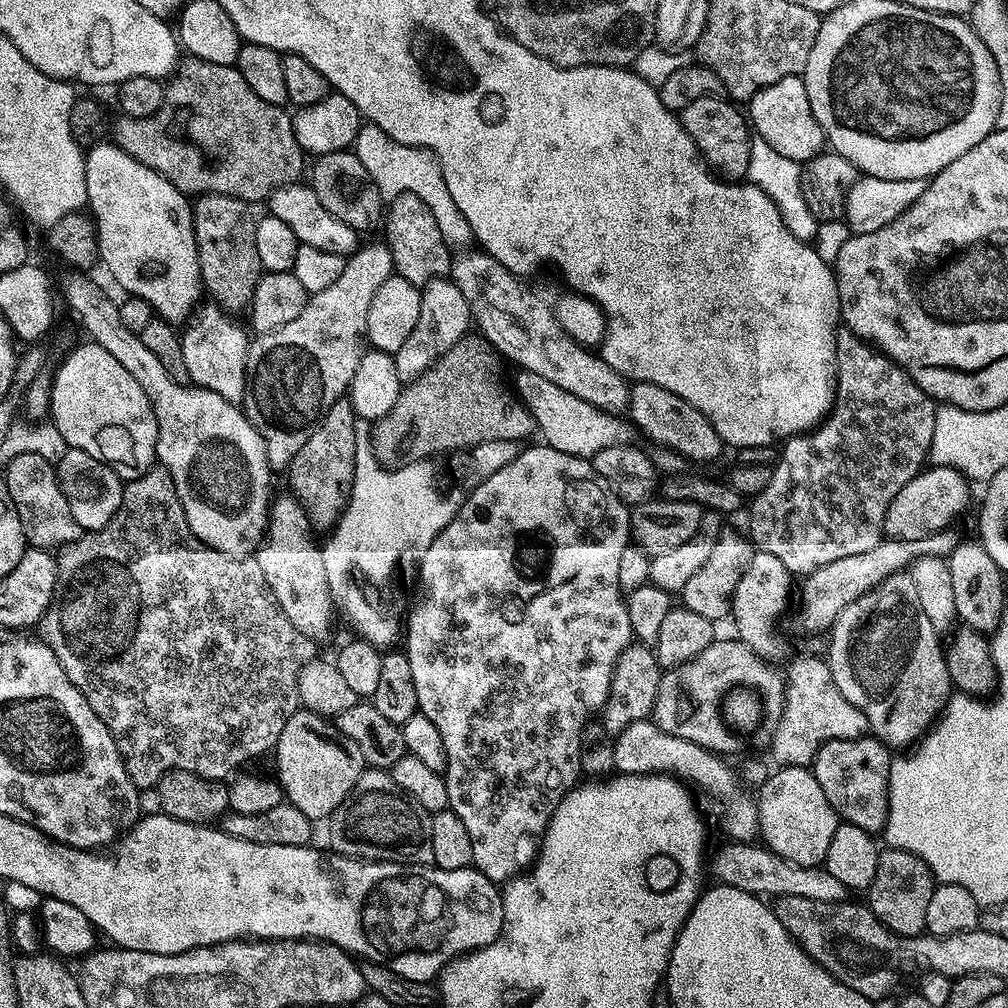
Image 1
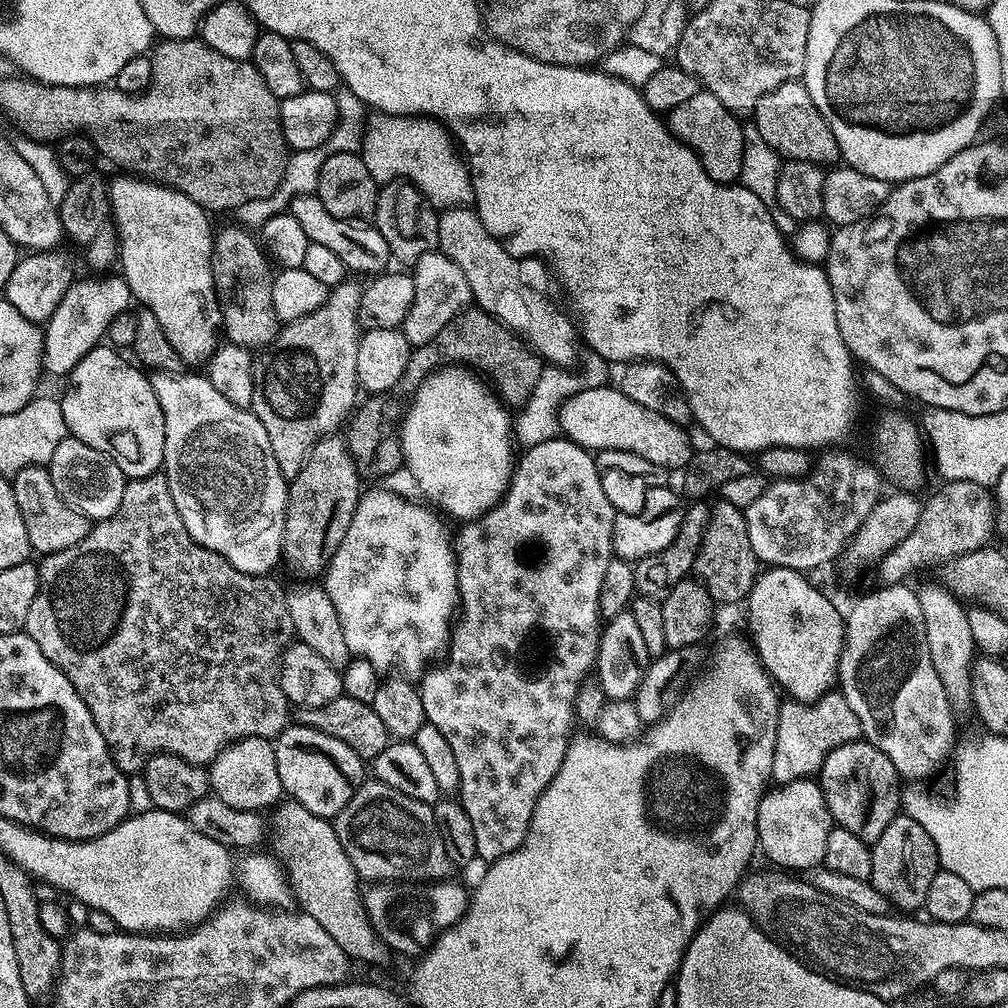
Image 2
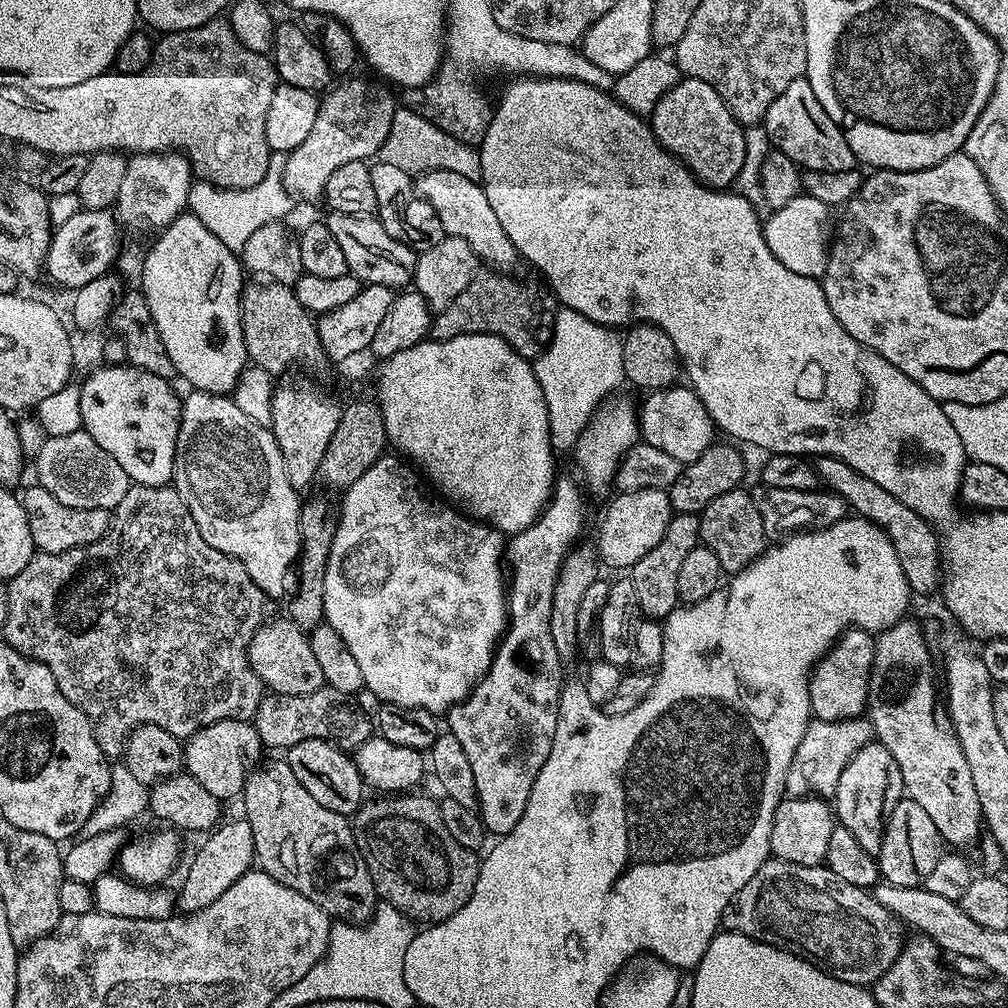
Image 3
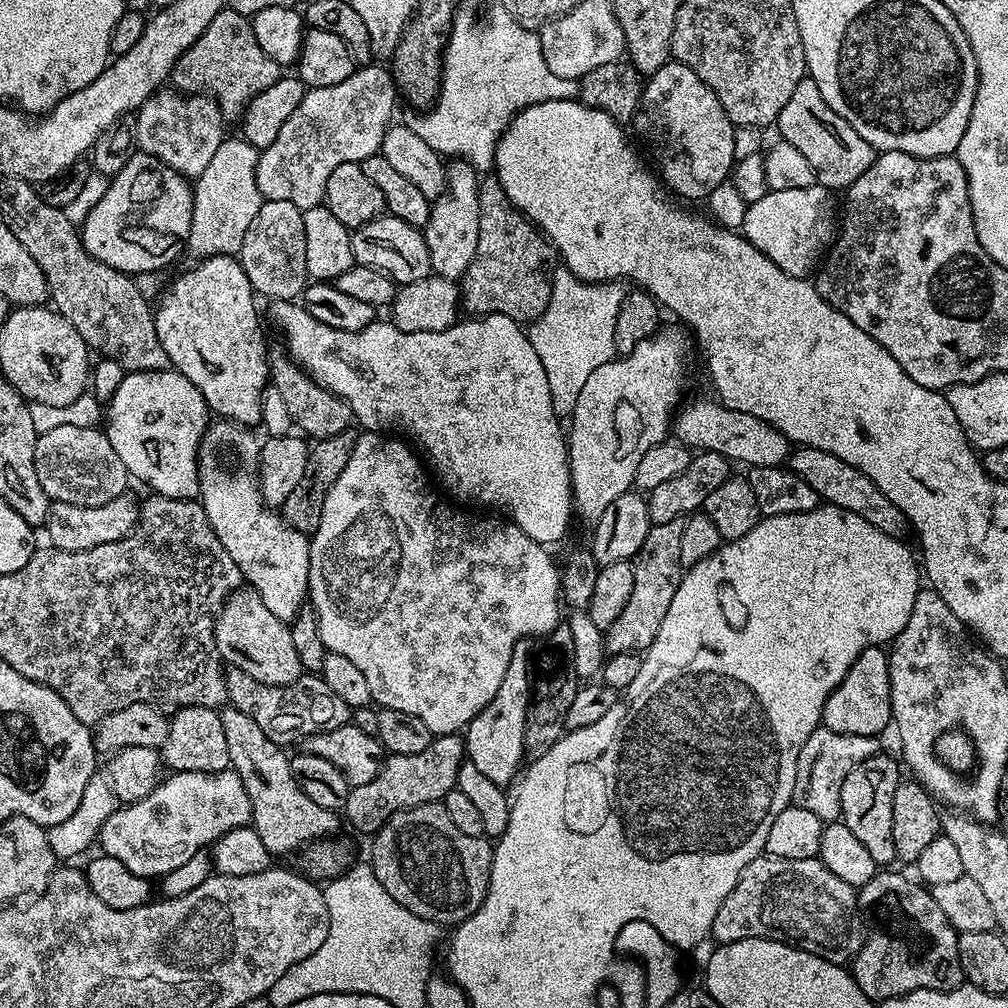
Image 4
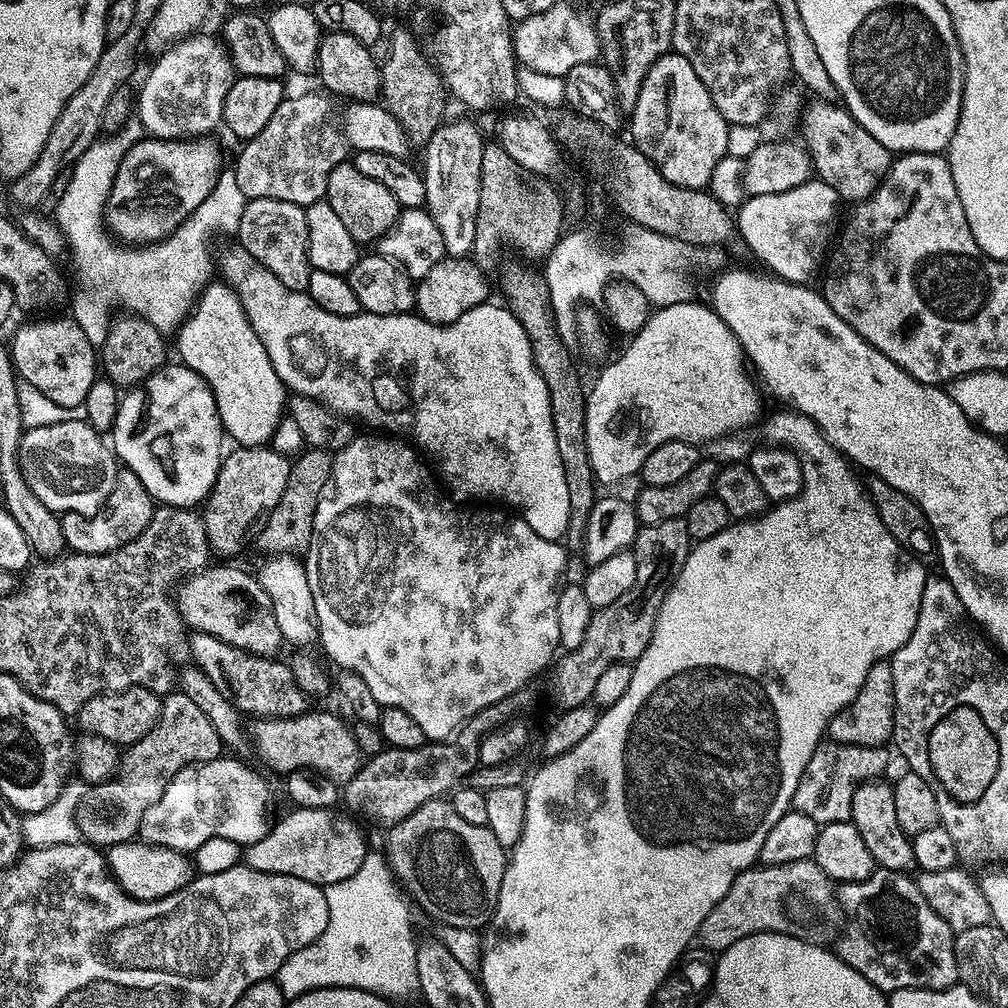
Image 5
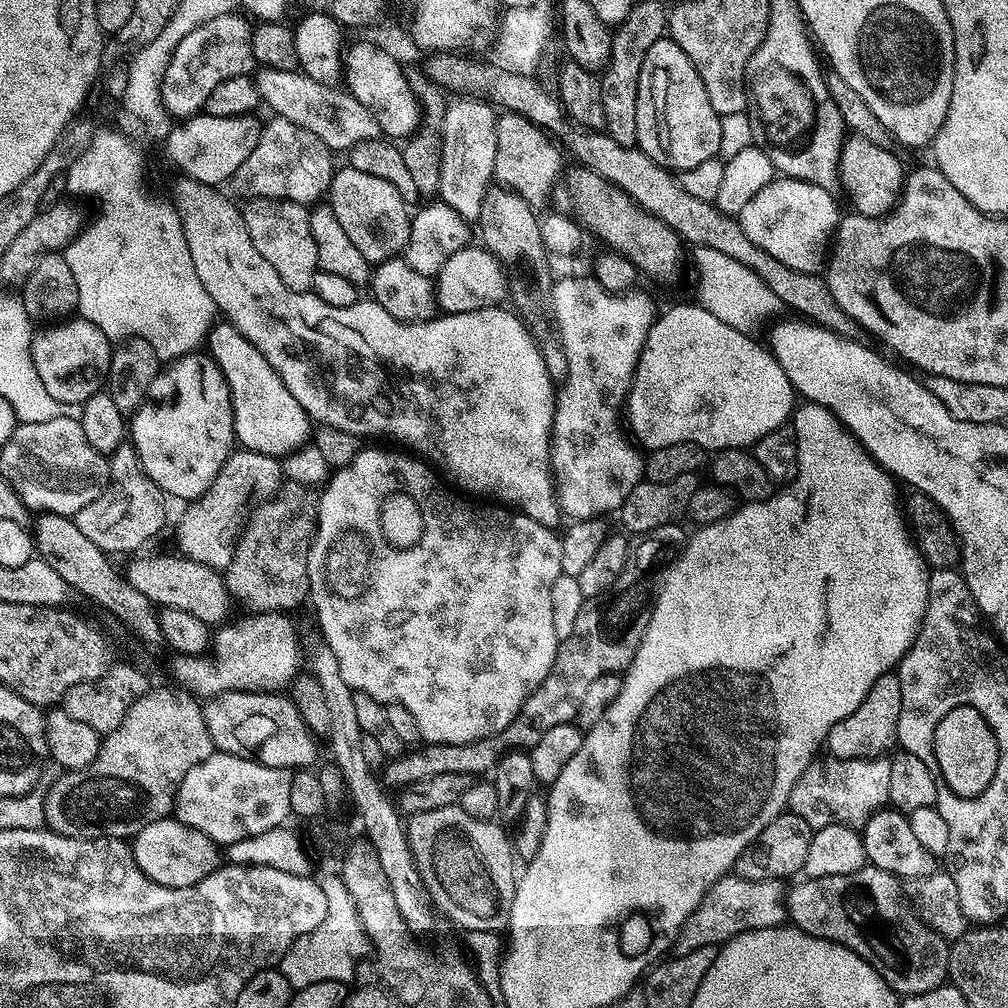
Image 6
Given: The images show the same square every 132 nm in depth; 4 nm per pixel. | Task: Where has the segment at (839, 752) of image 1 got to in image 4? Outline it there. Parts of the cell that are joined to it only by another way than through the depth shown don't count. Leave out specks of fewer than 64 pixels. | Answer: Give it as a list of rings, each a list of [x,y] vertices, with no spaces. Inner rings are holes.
[[[885,754],[866,758],[862,766],[854,766],[842,782],[842,810],[840,820],[850,826],[851,832],[862,842],[862,847],[874,858],[877,866],[892,866],[897,863],[894,850],[894,790],[902,779],[901,765]]]

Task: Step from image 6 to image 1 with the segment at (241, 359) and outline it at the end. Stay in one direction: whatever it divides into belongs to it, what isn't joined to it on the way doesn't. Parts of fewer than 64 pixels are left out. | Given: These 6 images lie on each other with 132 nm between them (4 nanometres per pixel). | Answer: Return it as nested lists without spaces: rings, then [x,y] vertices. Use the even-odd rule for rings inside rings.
[[[101,142],[87,149],[84,169],[87,207],[96,224],[99,263],[108,267],[127,295],[146,298],[159,319],[173,326],[183,325],[197,311],[202,297],[189,197],[150,166],[130,158],[115,142]]]

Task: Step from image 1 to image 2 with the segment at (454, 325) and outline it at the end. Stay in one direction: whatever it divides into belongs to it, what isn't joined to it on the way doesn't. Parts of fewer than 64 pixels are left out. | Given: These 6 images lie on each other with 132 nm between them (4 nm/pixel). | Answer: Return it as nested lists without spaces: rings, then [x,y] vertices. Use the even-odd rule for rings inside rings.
[[[439,250],[422,254],[411,273],[414,282],[414,302],[406,314],[402,331],[408,343],[415,346],[430,342],[442,326],[446,326],[458,313],[473,303],[470,282],[466,282],[466,274],[458,270],[458,266],[445,252]]]

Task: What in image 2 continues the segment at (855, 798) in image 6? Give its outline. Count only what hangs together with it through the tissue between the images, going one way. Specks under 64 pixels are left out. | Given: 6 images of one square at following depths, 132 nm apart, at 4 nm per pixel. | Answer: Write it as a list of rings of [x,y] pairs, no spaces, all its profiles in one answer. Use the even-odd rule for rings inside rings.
[[[839,690],[827,692],[813,704],[781,703],[772,780],[782,785],[815,777],[828,755],[838,750],[838,746],[859,740],[861,736],[858,714],[850,710],[850,702],[846,702],[844,693]]]

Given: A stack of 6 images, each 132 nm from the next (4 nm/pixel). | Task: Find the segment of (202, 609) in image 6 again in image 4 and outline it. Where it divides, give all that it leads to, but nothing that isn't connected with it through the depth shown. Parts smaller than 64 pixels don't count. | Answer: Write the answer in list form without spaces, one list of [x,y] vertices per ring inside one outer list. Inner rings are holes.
[[[241,586],[228,595],[224,607],[216,615],[214,638],[221,661],[225,665],[233,664],[237,673],[258,678],[258,682],[292,684],[304,672],[302,662],[298,662],[298,654],[294,650],[291,627],[270,614],[266,602],[262,602],[253,588]]]

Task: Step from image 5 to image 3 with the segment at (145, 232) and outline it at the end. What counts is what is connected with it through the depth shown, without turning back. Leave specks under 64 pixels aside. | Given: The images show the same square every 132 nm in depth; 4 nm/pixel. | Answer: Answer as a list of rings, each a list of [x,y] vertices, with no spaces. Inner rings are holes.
[[[102,209],[82,210],[67,222],[55,225],[44,272],[56,284],[69,290],[91,280],[103,277],[103,272],[116,260],[116,247],[120,244],[118,223],[111,211]]]

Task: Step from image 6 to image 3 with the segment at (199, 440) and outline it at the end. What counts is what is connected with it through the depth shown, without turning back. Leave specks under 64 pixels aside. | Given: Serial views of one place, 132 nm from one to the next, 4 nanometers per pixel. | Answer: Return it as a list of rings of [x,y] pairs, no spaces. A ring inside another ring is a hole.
[[[122,364],[99,366],[79,385],[82,428],[126,470],[132,484],[158,486],[172,479],[181,397],[169,381]]]

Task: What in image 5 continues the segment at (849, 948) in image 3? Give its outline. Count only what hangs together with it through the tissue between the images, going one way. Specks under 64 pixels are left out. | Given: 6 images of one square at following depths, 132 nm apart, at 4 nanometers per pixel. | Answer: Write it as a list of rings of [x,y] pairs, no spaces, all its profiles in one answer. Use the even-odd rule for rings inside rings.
[[[815,859],[786,862],[782,866],[753,866],[734,878],[718,906],[706,914],[696,932],[696,940],[713,954],[722,953],[734,946],[734,942],[759,932],[777,932],[799,940],[824,942],[828,935],[833,935],[832,915],[837,912],[833,881],[816,865]]]

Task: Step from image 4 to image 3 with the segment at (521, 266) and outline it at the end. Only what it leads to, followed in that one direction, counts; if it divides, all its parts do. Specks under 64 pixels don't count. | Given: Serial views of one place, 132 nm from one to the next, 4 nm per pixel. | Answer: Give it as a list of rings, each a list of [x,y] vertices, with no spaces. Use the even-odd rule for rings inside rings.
[[[496,270],[477,271],[476,277],[446,306],[435,313],[430,329],[431,339],[445,340],[462,334],[494,334],[501,336],[518,355],[529,362],[547,348],[552,337],[552,327],[556,312],[551,295],[539,296],[531,292],[524,284],[511,280],[511,275],[501,274]]]

